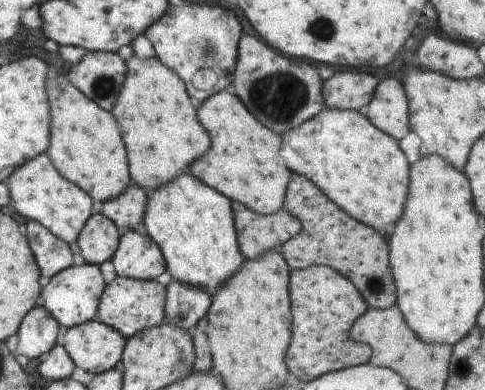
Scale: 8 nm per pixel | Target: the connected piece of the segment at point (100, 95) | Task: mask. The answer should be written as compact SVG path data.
M89 52L79 64L71 66L68 79L89 100L111 112L120 96L121 86L127 79L128 65L118 53Z

